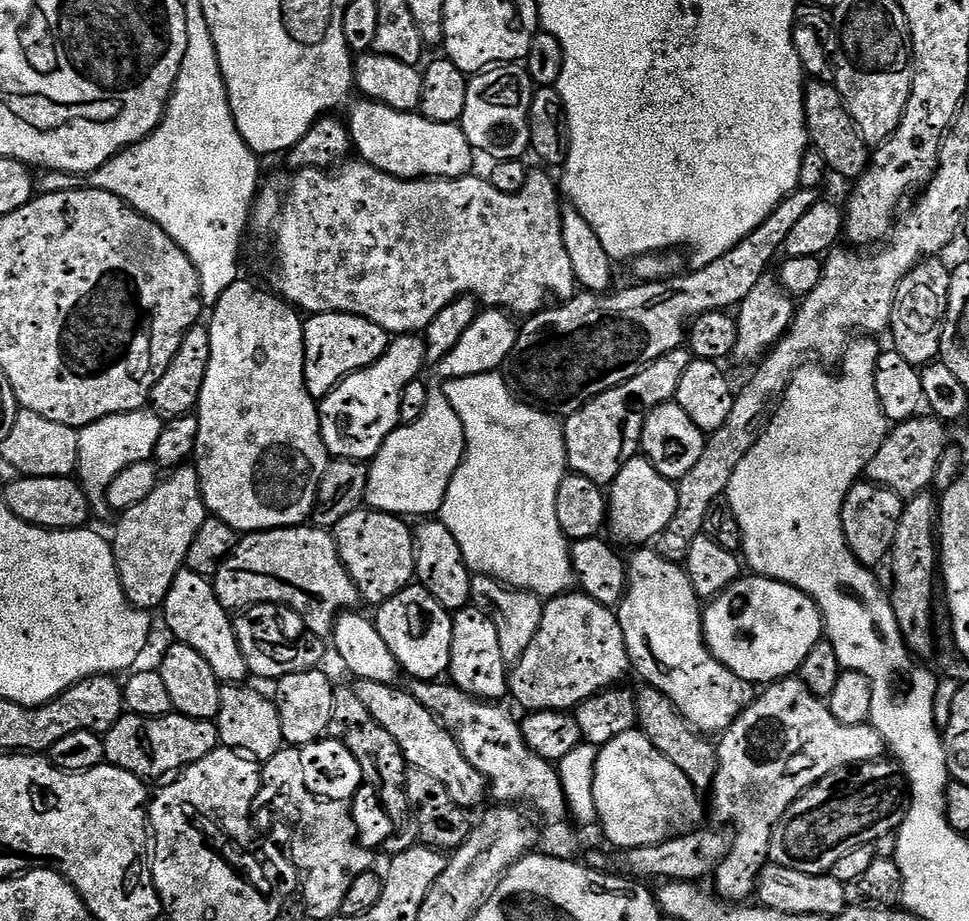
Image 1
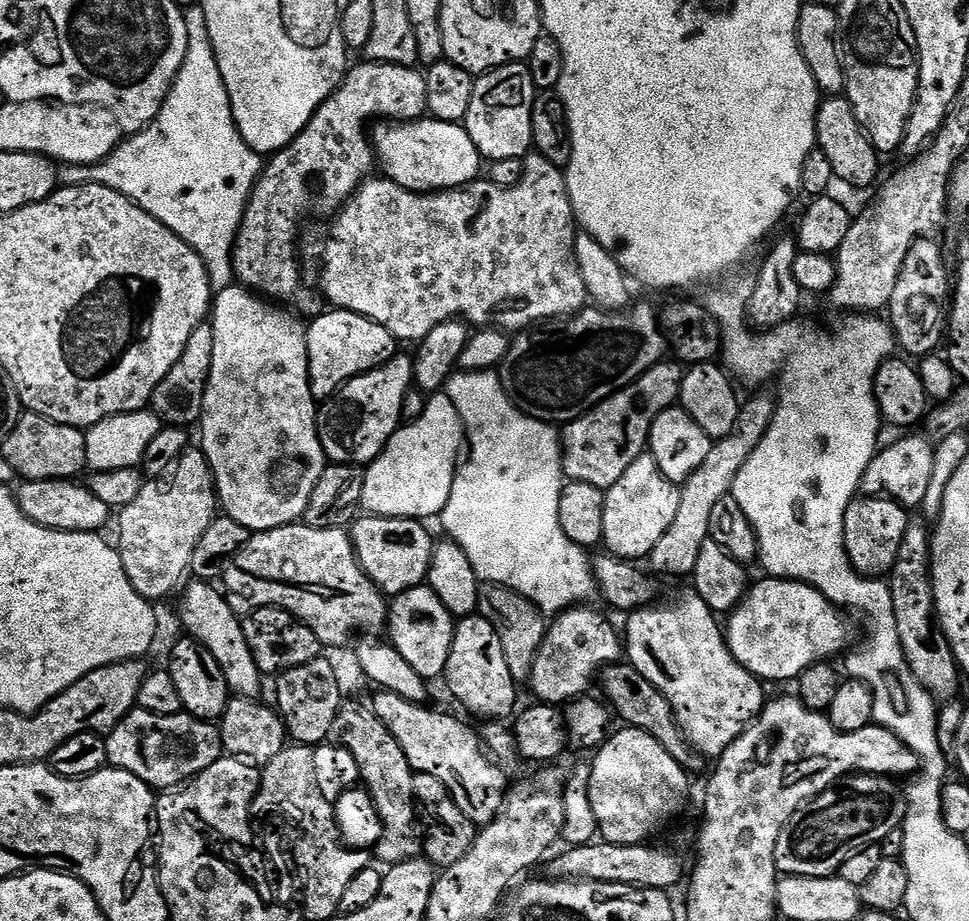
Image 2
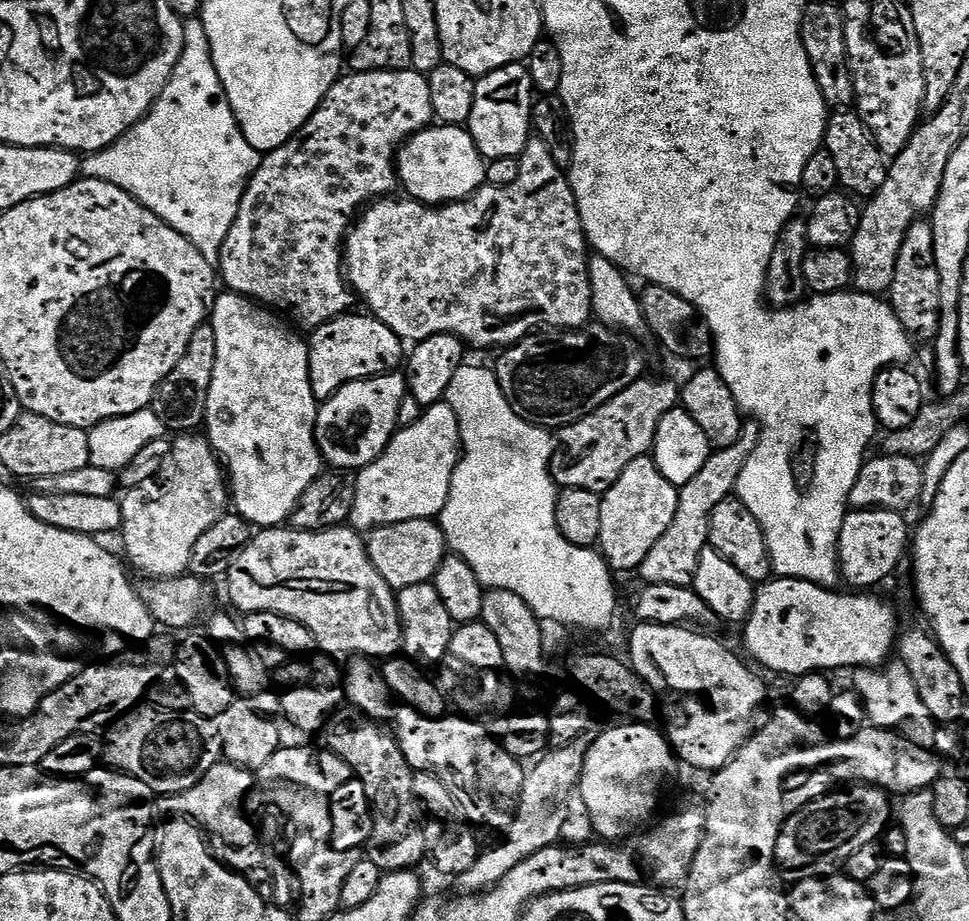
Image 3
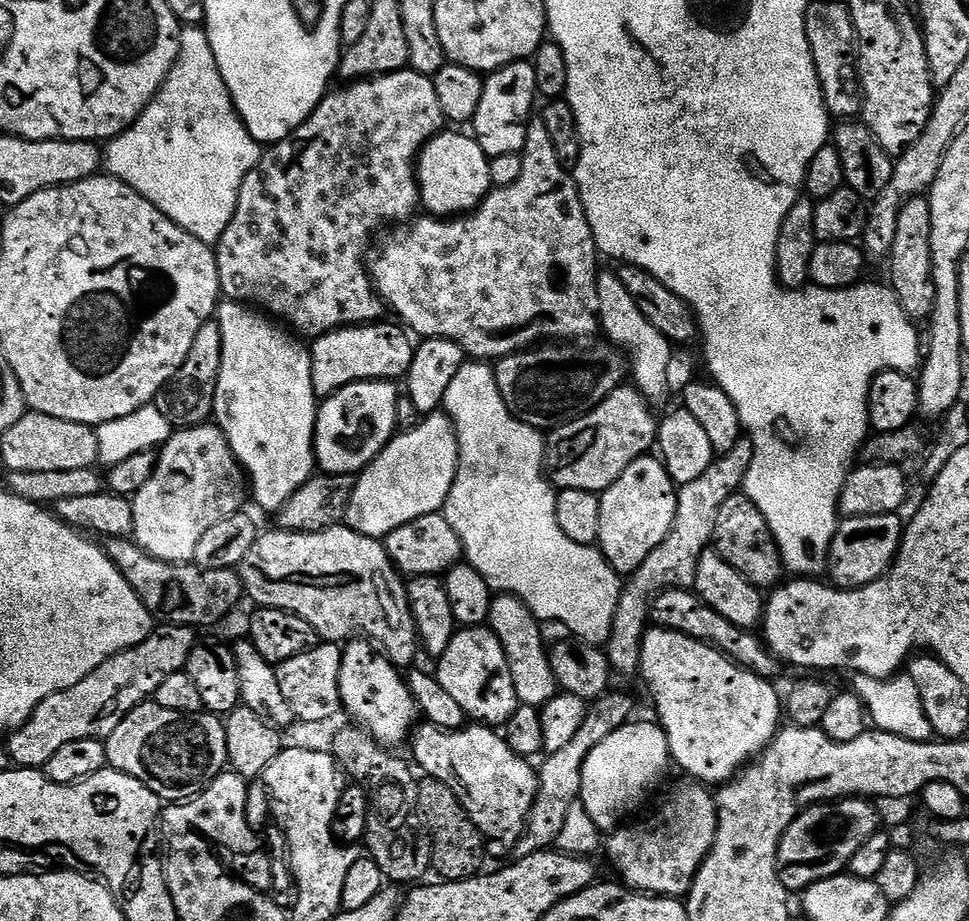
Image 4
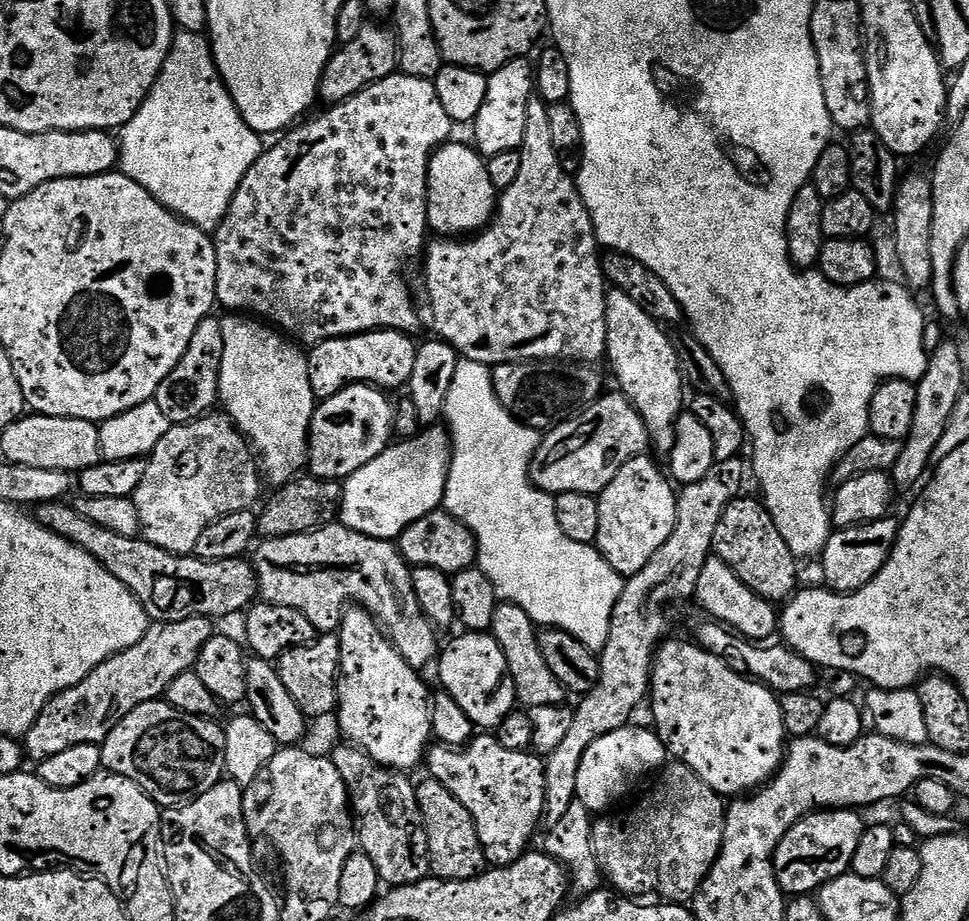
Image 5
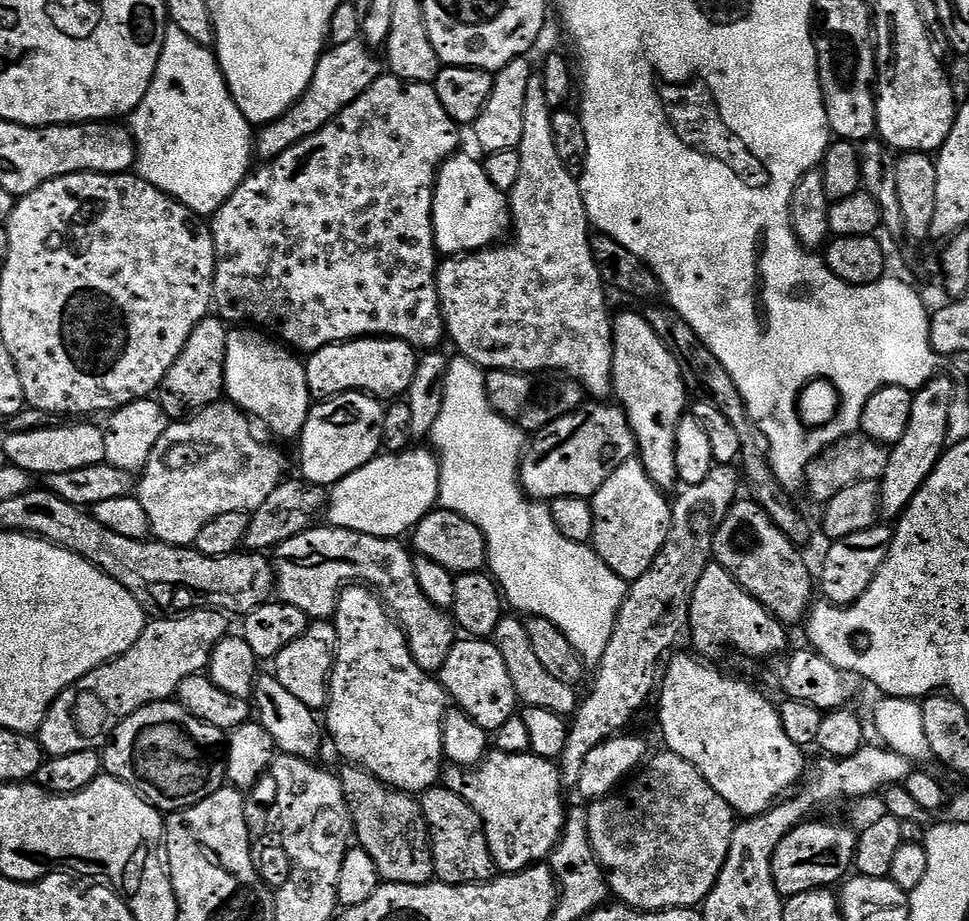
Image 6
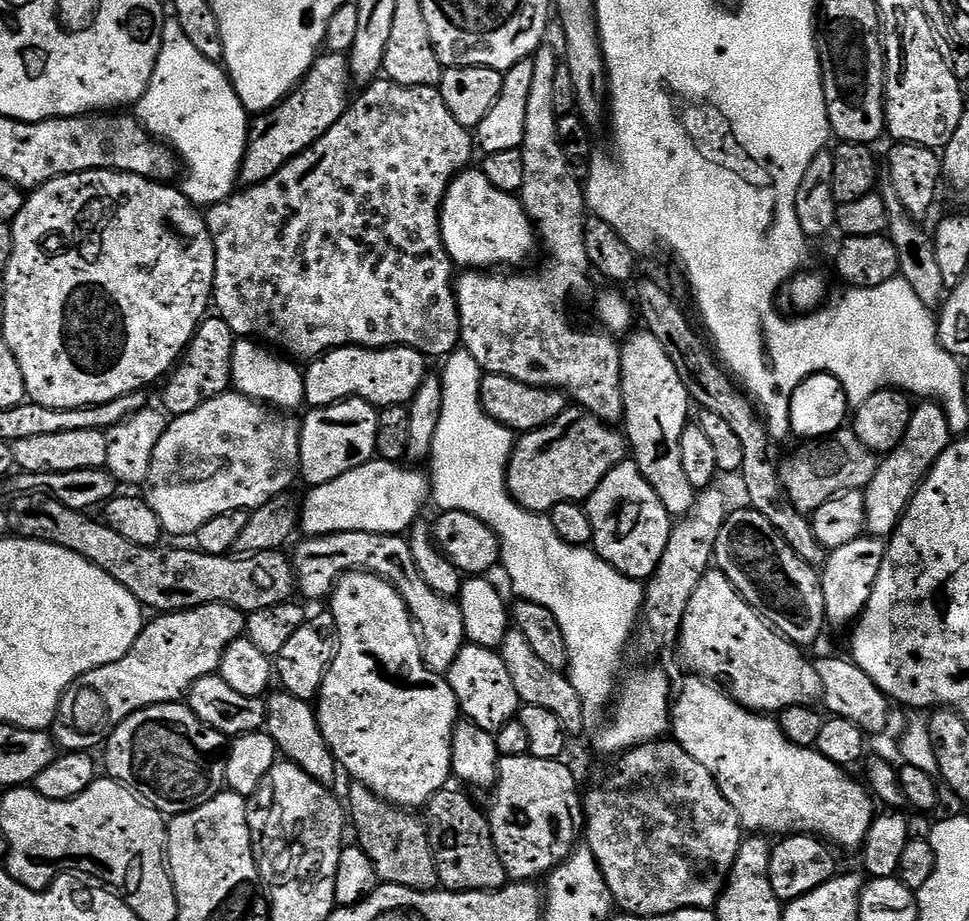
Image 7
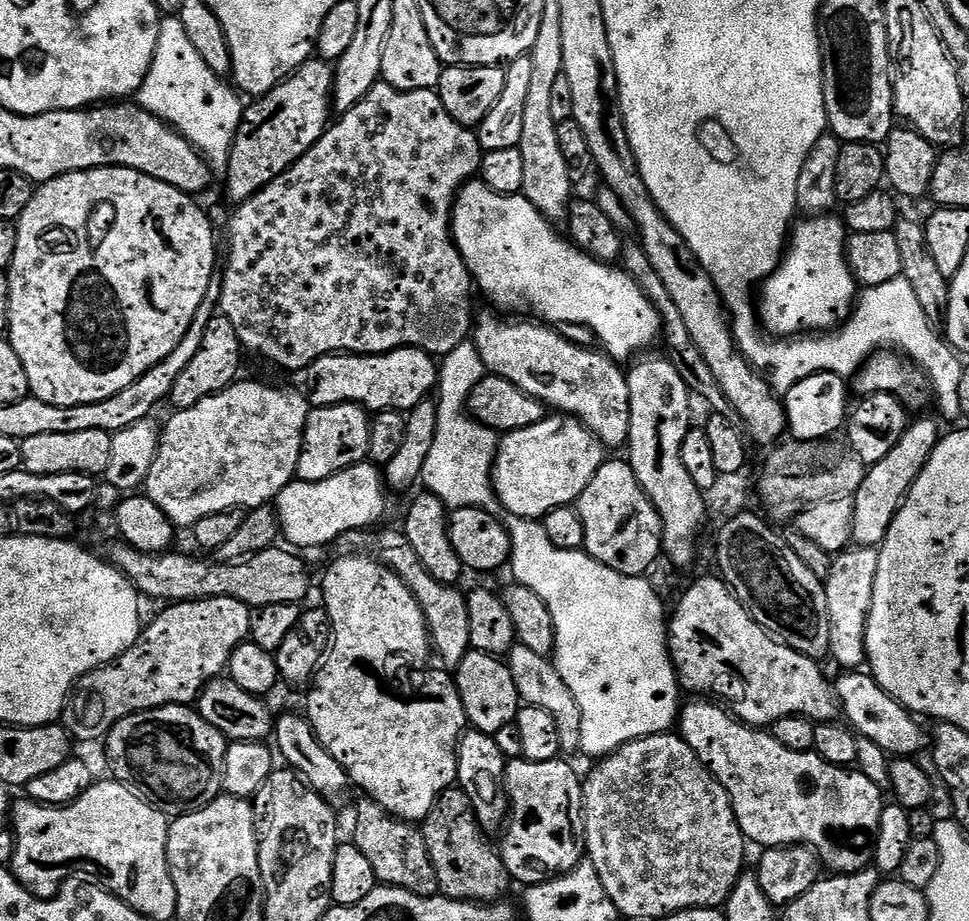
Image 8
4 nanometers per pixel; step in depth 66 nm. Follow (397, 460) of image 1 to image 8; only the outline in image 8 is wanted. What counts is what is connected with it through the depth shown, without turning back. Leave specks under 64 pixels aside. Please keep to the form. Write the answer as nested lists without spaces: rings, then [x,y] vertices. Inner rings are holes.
[[[371,462],[355,464],[318,482],[297,478],[274,501],[283,539],[288,539],[293,549],[304,550],[300,548],[320,548],[334,543],[339,536],[347,537],[349,532],[371,529],[371,524],[384,516],[384,492],[386,481],[381,469]]]

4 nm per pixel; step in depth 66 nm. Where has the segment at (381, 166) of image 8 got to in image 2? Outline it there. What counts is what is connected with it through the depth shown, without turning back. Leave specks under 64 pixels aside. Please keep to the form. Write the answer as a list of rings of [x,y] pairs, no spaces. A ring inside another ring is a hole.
[[[373,60],[359,63],[353,63],[344,73],[343,82],[336,87],[330,98],[326,98],[326,102],[322,102],[308,127],[302,129],[283,150],[275,153],[269,159],[272,160],[269,164],[267,161],[263,165],[260,179],[252,187],[252,196],[244,207],[236,245],[232,248],[232,271],[235,279],[243,287],[269,301],[291,306],[301,317],[315,318],[326,308],[321,293],[315,287],[312,289],[304,285],[300,260],[296,257],[296,239],[300,236],[300,223],[303,222],[304,216],[310,215],[313,208],[318,215],[331,217],[339,212],[348,203],[348,199],[360,189],[360,185],[373,175],[377,167],[376,153],[368,133],[373,122],[418,120],[428,111],[426,78],[423,71],[397,64],[379,64]]]

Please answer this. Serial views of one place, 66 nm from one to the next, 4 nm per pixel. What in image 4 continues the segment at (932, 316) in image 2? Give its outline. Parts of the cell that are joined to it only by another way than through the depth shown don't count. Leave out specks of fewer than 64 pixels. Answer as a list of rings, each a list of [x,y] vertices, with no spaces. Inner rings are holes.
[[[927,195],[910,198],[898,214],[898,226],[894,226],[894,246],[890,253],[892,281],[890,287],[896,293],[902,310],[913,322],[927,321],[934,310],[934,286],[932,285],[932,259],[930,258],[930,206]]]

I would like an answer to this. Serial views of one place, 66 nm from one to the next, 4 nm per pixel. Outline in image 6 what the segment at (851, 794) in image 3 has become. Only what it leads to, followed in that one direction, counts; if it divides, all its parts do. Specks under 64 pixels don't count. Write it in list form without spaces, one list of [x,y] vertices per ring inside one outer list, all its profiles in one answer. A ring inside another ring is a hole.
[[[805,822],[798,825],[790,834],[786,834],[786,838],[782,838],[782,842],[778,842],[774,850],[772,877],[781,897],[831,889],[839,885],[853,867],[857,833],[851,832],[848,828],[839,828],[836,824],[812,823]]]

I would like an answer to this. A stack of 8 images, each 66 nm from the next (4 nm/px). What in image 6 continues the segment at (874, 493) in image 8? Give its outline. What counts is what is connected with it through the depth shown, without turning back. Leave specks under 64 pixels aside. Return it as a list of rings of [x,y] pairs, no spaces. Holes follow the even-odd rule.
[[[937,374],[923,384],[912,397],[910,422],[906,434],[896,444],[891,445],[886,462],[886,474],[879,480],[880,516],[895,521],[908,503],[918,494],[924,479],[934,470],[948,444],[948,425],[952,423],[952,384],[943,374]]]

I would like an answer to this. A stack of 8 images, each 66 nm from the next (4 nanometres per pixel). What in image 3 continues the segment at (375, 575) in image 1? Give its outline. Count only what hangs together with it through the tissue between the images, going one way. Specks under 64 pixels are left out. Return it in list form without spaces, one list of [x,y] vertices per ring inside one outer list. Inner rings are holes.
[[[435,519],[394,522],[373,528],[367,533],[366,543],[370,562],[378,566],[378,574],[382,574],[382,578],[386,578],[394,590],[435,581],[436,571],[450,552],[444,531]]]

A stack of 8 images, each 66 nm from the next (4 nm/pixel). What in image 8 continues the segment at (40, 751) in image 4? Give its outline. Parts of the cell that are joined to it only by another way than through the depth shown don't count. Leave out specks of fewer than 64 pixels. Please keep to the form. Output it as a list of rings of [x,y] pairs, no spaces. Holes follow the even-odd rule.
[[[206,598],[205,600],[181,600],[168,608],[152,625],[145,627],[139,638],[116,660],[87,672],[72,689],[72,695],[64,703],[62,723],[73,741],[103,741],[111,728],[122,718],[161,708],[167,704],[191,705],[210,681],[217,679],[227,669],[230,658],[239,644],[249,639],[252,630],[253,609],[238,602],[238,598]]]

